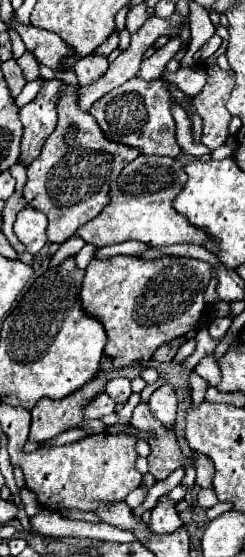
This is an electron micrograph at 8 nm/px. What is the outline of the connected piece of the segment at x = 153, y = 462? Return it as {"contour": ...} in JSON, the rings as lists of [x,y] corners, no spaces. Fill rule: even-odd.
{"contour":[[[138,404],[130,424],[142,432],[148,434],[148,444],[152,452],[148,454],[148,472],[156,480],[168,478],[176,468],[186,466],[190,460],[186,460],[180,452],[176,436],[164,428],[148,410],[148,404]]]}

